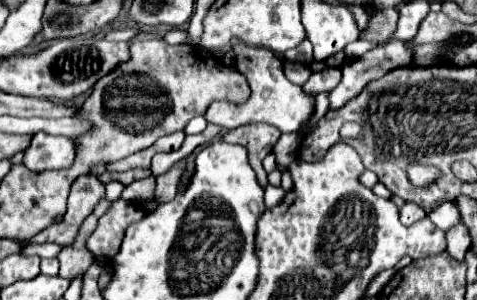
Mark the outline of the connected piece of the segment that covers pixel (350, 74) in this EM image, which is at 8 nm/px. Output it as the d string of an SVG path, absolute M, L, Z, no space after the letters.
M393 42L387 46L373 48L357 58L347 58L341 72L343 78L337 88L329 92L329 110L343 108L351 98L355 98L367 82L381 78L387 70L407 66L411 60L411 46L407 42Z

